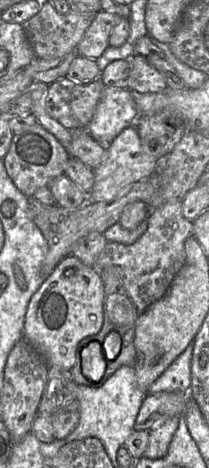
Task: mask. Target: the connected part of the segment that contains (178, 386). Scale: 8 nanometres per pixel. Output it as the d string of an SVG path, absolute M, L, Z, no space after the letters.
M193 342L149 387L149 393L188 393L191 385L191 359Z

